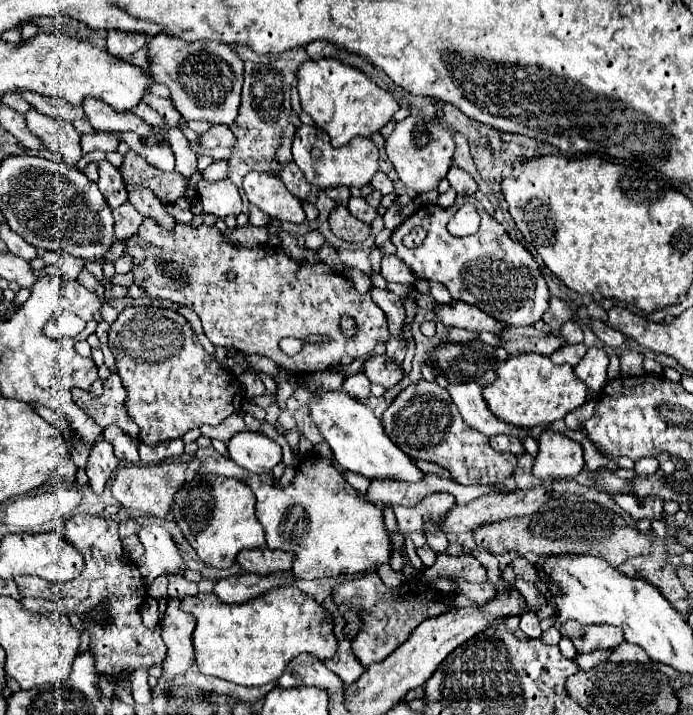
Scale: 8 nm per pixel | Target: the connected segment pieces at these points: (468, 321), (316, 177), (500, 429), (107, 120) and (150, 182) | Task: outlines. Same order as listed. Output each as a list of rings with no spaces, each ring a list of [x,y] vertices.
[[[450,301],[446,305],[436,303],[434,313],[438,321],[442,321],[448,327],[462,327],[468,331],[490,331],[500,333],[504,325],[496,321],[494,317],[488,317],[486,313],[480,313],[480,309],[472,309],[470,305],[464,305],[462,301]]]
[[[302,125],[296,131],[294,143],[292,143],[292,153],[294,153],[294,163],[302,169],[304,177],[308,183],[328,189],[328,187],[364,187],[370,183],[374,173],[378,171],[378,147],[370,137],[356,137],[344,147],[332,147],[328,133],[324,133],[320,127],[312,125]]]
[[[460,383],[460,385],[448,385],[448,393],[452,397],[452,401],[456,403],[456,407],[460,409],[464,421],[472,427],[478,429],[480,433],[492,437],[498,433],[506,433],[506,435],[518,435],[518,437],[526,437],[530,431],[522,429],[522,427],[514,427],[508,425],[500,419],[496,419],[484,397],[482,397],[482,387],[476,383]]]
[[[88,97],[82,109],[96,131],[136,131],[140,137],[150,135],[150,125],[136,117],[132,111],[116,113],[116,109],[108,109],[108,105],[96,101],[94,97]]]
[[[128,151],[124,155],[120,173],[126,185],[140,185],[140,187],[150,189],[162,203],[176,203],[180,197],[188,199],[190,203],[198,199],[198,189],[190,187],[186,177],[182,177],[176,171],[168,173],[168,171],[160,171],[152,167],[136,151]]]

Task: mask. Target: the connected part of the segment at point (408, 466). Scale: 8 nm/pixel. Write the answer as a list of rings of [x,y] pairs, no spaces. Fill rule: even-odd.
[[[316,391],[310,401],[310,415],[318,425],[322,437],[330,445],[336,461],[354,473],[372,479],[396,479],[396,481],[422,481],[424,473],[418,465],[396,447],[384,433],[382,423],[376,419],[372,409],[358,403],[344,391]]]

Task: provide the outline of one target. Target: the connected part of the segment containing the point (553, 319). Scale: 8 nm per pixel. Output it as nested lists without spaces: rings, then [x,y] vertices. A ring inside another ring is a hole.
[[[550,295],[550,307],[544,313],[542,321],[548,323],[552,327],[552,331],[558,331],[560,325],[564,325],[564,321],[570,321],[570,319],[574,319],[574,311],[570,309],[570,305],[566,301]]]

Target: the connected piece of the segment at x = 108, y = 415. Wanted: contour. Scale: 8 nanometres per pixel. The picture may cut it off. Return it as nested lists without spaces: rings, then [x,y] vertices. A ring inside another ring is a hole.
[[[112,373],[108,379],[104,379],[102,385],[104,391],[100,397],[94,397],[90,391],[84,389],[72,389],[74,403],[78,403],[78,407],[86,411],[102,429],[110,425],[118,425],[130,437],[138,437],[138,425],[128,417],[124,409],[126,393],[120,377]]]

